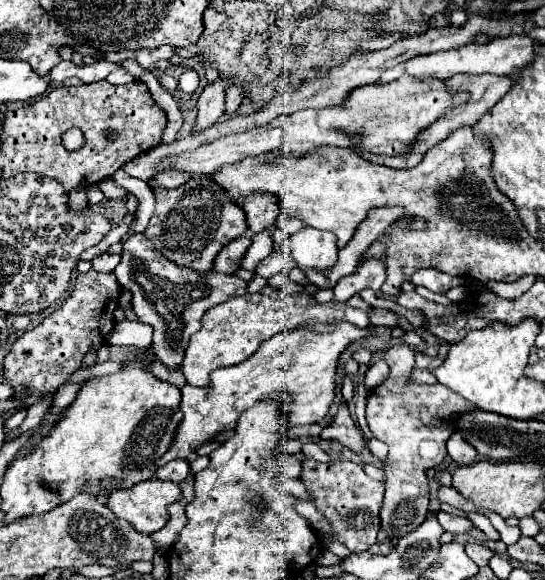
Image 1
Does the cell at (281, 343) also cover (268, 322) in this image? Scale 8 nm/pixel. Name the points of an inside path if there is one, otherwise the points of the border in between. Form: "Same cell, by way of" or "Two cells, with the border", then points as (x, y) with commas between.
Two cells, with the border (255, 353), (262, 342), (269, 340), (272, 336), (284, 330), (293, 330), (302, 324)

